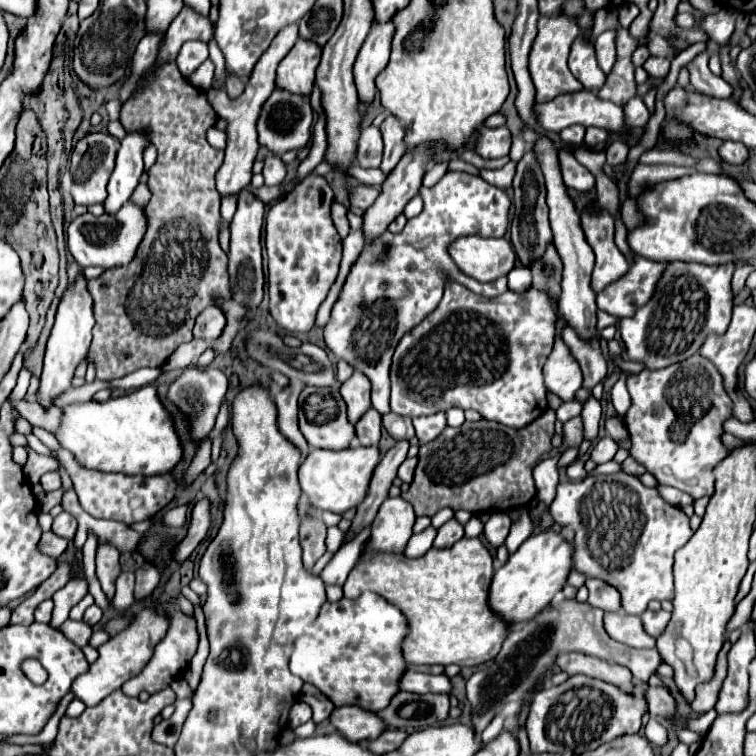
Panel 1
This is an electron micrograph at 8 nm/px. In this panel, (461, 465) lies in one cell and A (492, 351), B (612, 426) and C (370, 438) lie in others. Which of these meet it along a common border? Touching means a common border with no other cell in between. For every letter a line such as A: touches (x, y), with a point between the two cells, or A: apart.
A: touches (513, 427)
B: apart
C: apart

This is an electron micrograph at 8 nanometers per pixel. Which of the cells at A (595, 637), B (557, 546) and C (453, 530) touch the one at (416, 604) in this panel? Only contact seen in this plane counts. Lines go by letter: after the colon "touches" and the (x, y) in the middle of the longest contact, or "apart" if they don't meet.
A: touches (503, 643)
B: touches (490, 604)
C: touches (448, 547)

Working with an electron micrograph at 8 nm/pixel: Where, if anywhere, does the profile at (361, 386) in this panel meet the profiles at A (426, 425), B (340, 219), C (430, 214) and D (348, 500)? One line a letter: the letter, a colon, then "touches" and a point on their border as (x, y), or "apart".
A: apart
B: apart
C: touches (369, 382)
D: apart

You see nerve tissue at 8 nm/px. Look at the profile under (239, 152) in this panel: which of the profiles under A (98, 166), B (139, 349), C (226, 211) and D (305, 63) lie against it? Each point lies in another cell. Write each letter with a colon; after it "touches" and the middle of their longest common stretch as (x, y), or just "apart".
A: apart
B: touches (217, 173)
C: touches (230, 194)
D: touches (280, 61)

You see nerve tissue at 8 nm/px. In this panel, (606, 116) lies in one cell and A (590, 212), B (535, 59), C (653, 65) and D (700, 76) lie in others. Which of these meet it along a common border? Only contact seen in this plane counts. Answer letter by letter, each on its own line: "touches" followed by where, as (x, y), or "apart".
A: apart
B: touches (559, 95)
C: apart
D: apart

